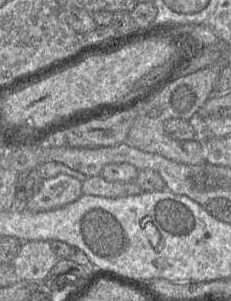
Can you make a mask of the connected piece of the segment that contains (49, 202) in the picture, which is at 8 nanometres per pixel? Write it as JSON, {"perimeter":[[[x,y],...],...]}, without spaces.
{"perimeter":[[[59,173],[42,181],[39,191],[25,204],[33,212],[49,211],[76,201],[82,195],[82,182]]]}

